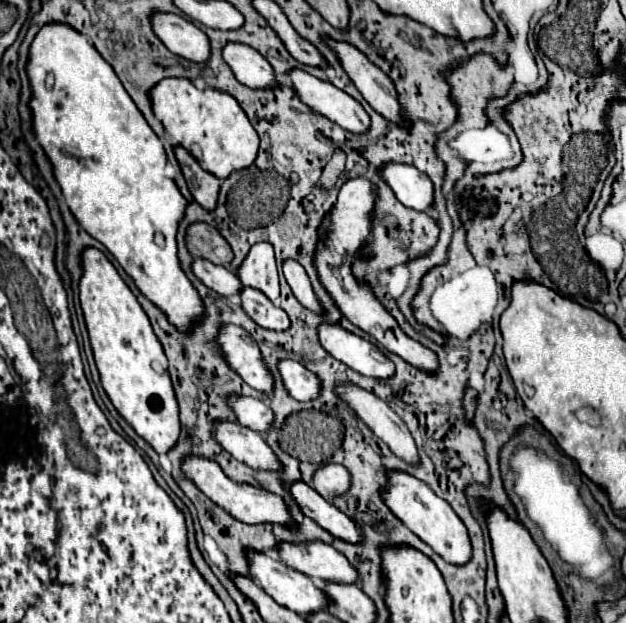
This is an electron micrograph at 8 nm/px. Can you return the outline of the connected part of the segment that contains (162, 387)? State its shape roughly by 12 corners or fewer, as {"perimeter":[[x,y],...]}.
{"perimeter":[[100,250],[80,306],[100,384],[158,454],[180,420],[162,346]]}

